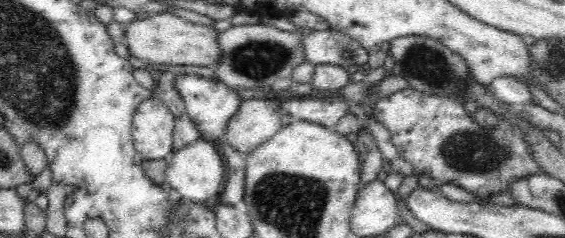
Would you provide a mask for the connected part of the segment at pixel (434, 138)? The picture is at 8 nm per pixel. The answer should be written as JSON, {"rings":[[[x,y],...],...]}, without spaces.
{"rings":[[[403,88],[380,98],[371,113],[387,129],[390,141],[419,174],[429,175],[438,185],[448,182],[479,196],[506,192],[510,182],[535,173],[545,173],[531,156],[518,128],[506,120],[497,128],[480,127],[465,111],[460,96],[441,98]]]}

